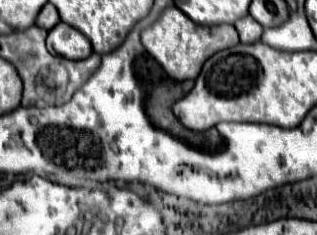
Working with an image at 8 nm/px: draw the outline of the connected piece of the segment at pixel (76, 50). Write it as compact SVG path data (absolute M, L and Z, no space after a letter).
M63 22L55 24L55 28L49 30L47 48L51 54L57 54L69 60L83 60L93 52L91 42L77 28L71 28L69 24L63 24Z

